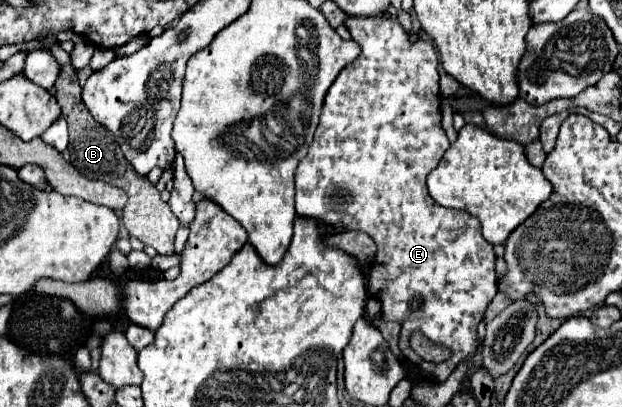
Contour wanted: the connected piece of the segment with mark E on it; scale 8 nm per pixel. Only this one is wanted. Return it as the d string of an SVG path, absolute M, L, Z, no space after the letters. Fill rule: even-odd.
M376 17L376 19L346 19L344 25L348 27L350 35L352 35L352 41L360 45L360 55L358 59L354 59L348 67L344 67L340 71L340 75L336 77L336 81L332 83L332 87L328 89L328 95L324 99L324 107L322 107L322 115L320 115L320 123L318 123L318 129L314 133L314 139L308 147L308 153L306 157L300 161L298 169L296 169L296 213L304 219L316 219L324 225L330 225L334 229L334 233L344 233L344 231L362 231L366 235L370 235L376 243L376 255L374 255L374 261L370 265L370 269L366 271L366 279L368 279L368 295L378 299L380 305L382 305L382 319L384 321L400 321L402 323L402 331L400 331L400 351L402 355L414 363L426 377L430 377L432 381L436 383L442 383L448 379L448 375L462 363L466 361L468 357L472 357L476 353L476 347L478 347L478 335L476 335L476 329L480 325L480 321L484 319L484 311L488 307L488 303L494 299L496 291L498 291L498 277L496 277L496 269L494 269L494 263L496 263L496 255L494 255L494 249L492 245L482 237L482 231L480 231L480 223L460 211L460 209L444 209L440 207L430 195L428 195L428 189L426 189L426 175L440 163L442 155L446 153L446 149L450 147L450 141L442 129L442 115L440 115L440 91L438 91L438 55L434 51L434 45L430 41L422 41L418 39L416 43L410 43L408 41L408 33L404 31L404 27L398 23L396 17ZM420 295L424 299L422 307L418 311L410 311L410 301L412 297ZM412 331L422 331L428 339L432 339L434 343L438 345L446 345L452 349L452 357L444 363L430 363L430 361L424 361L420 359L412 349L410 349L410 333Z

